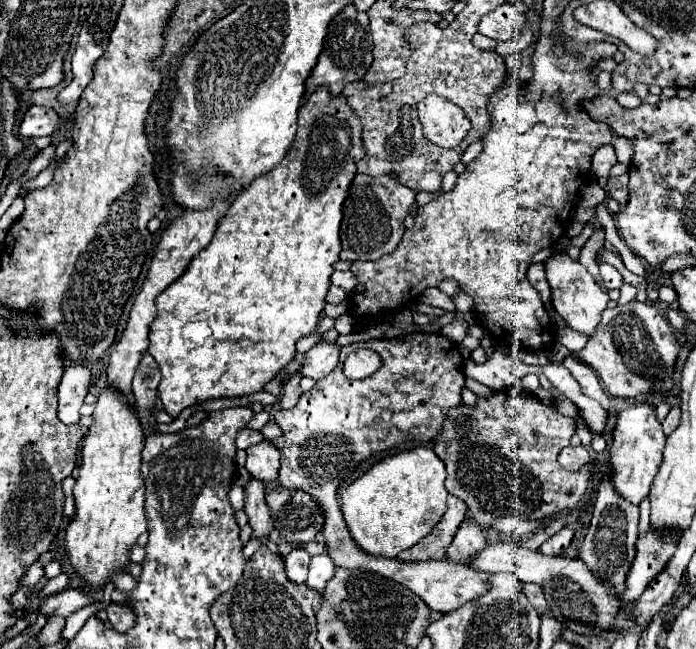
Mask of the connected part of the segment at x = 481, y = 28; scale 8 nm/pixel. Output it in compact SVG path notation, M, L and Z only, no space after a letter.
M505 3L495 11L491 11L489 15L485 15L477 25L477 31L501 43L501 41L515 39L525 25L527 25L525 14L517 11L511 3Z

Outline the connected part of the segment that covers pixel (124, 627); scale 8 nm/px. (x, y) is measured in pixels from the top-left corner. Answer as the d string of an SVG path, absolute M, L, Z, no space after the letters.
M109 603L107 617L109 617L109 623L113 625L113 629L121 631L121 633L129 631L135 625L135 611L131 611L131 607L127 607L127 605Z

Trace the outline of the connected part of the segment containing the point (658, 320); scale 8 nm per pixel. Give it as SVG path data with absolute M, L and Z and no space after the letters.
M631 301L615 309L605 309L599 331L573 355L599 375L611 397L633 399L641 393L669 393L673 389L679 343L671 325L653 305Z

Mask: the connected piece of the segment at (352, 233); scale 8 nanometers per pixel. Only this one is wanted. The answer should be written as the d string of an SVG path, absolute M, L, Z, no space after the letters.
M355 173L351 181L349 195L343 203L343 221L341 221L341 259L343 261L369 261L379 259L385 253L391 253L403 233L403 219L407 217L409 205L415 201L415 191L403 187L395 175L377 175Z

